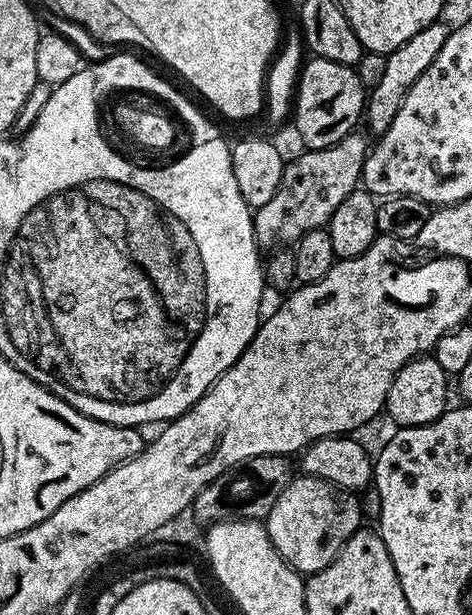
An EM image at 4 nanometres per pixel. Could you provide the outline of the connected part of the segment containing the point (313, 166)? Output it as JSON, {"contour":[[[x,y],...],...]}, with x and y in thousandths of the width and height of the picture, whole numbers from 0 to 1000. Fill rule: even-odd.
{"contour":[[[748,213],[699,239],[646,241],[642,247],[604,267],[597,298],[589,298],[581,324],[540,341],[534,367],[553,407],[576,408],[587,402],[617,400],[640,382],[648,382],[648,376],[689,371],[708,343],[716,343],[716,330],[725,330],[725,324],[733,324],[733,317],[748,314],[765,299],[784,229],[763,213]]]}

